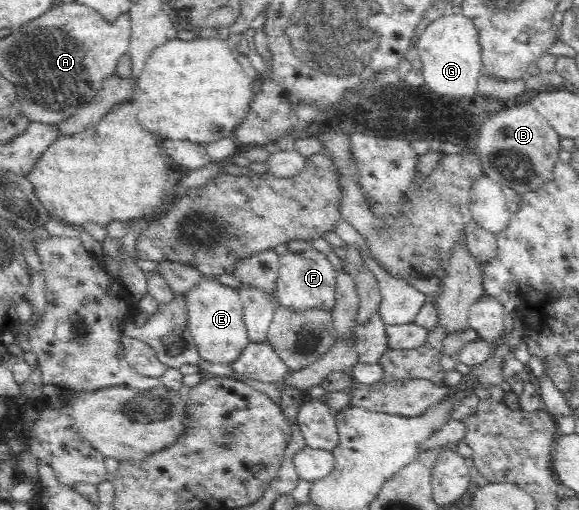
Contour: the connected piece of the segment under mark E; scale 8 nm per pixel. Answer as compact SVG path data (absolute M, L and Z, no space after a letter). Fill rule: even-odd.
M203 279L184 295L187 331L193 336L200 359L211 363L234 362L250 342L243 319L243 304L235 289L214 279Z

